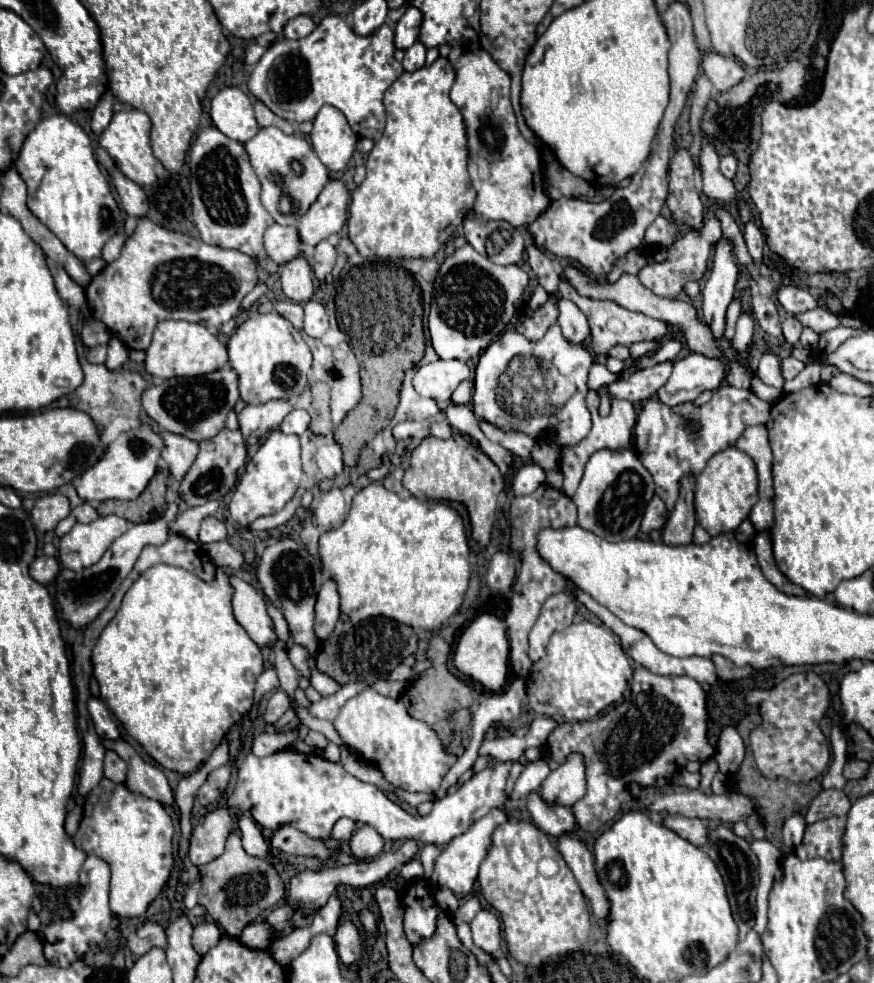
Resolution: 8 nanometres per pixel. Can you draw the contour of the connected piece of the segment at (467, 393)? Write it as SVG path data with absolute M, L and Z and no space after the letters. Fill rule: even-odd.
M463 380L459 386L457 386L457 390L452 394L452 401L455 404L469 404L471 402L471 390L473 390L473 384L471 384L471 380Z

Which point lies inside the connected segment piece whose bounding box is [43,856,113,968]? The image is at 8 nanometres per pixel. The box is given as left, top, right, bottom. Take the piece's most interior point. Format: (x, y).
(65, 942)

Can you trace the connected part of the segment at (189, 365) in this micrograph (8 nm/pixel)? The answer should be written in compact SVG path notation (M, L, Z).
M163 320L155 326L153 340L145 350L145 370L155 378L199 376L227 364L227 348L205 326L185 320Z

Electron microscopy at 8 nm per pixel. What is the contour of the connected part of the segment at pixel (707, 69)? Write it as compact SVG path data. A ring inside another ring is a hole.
M715 52L703 56L701 68L719 92L727 92L729 88L733 88L733 84L739 84L747 74L745 68L735 58L721 56Z

